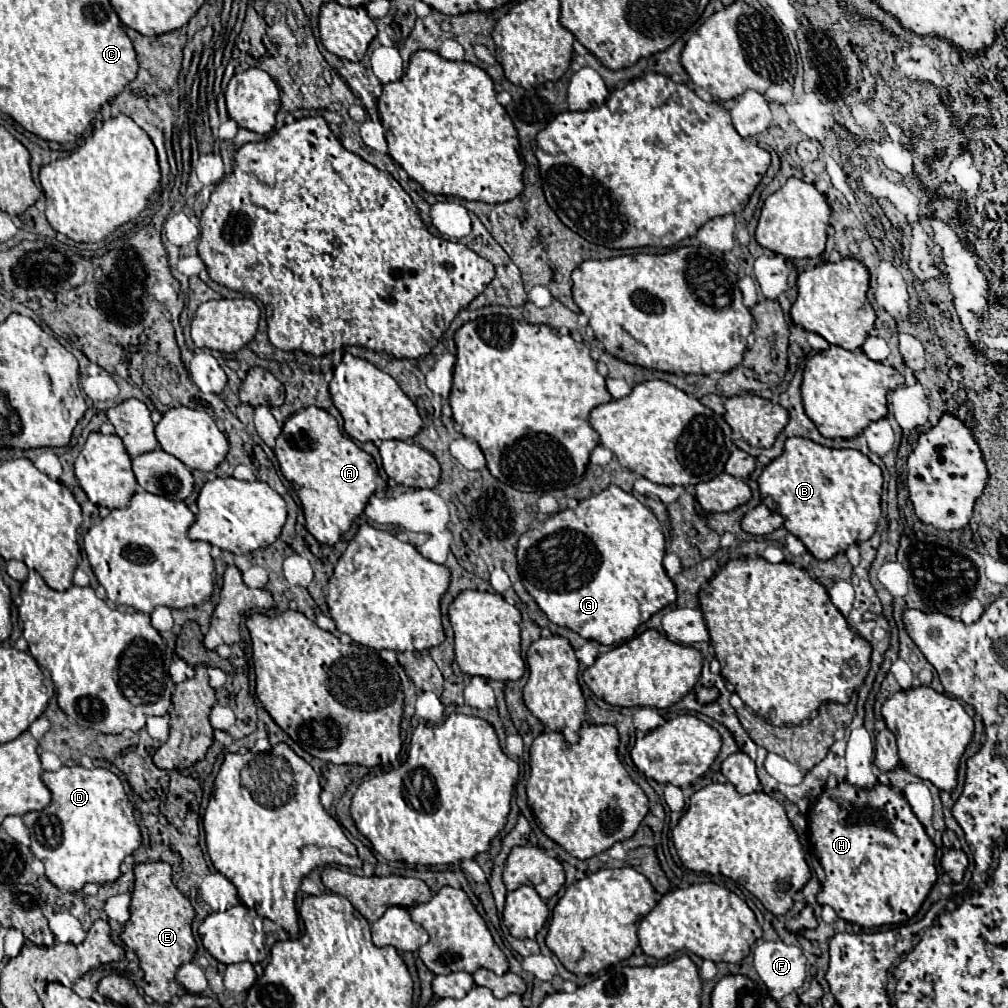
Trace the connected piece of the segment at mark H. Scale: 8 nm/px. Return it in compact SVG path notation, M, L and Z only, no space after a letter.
M840 782L836 788L824 790L812 804L810 832L816 838L820 864L826 874L826 880L816 898L820 904L832 906L838 918L850 924L860 924L862 928L902 924L920 910L922 902L936 882L936 848L932 840L928 838L924 826L914 816L904 796L880 782L876 782L876 786L870 790L854 788L848 782Z

